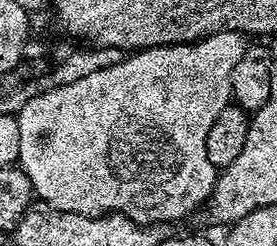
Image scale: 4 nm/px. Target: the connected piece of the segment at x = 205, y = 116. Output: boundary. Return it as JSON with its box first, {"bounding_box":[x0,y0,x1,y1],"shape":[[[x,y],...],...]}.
{"bounding_box":[16,31,249,227],"shape":[[[222,31],[218,35],[204,37],[190,45],[155,45],[152,49],[141,49],[125,56],[122,63],[114,67],[106,67],[94,71],[94,75],[86,75],[86,79],[78,79],[74,83],[66,83],[57,89],[46,91],[30,103],[26,103],[16,117],[18,123],[18,151],[20,160],[18,168],[30,179],[33,194],[40,197],[49,209],[57,209],[63,213],[84,215],[86,217],[102,217],[110,213],[119,213],[129,217],[136,225],[145,227],[161,227],[167,221],[180,221],[188,217],[196,208],[207,206],[212,188],[216,182],[218,171],[214,163],[210,163],[210,155],[206,155],[206,135],[210,135],[210,126],[218,114],[232,101],[232,84],[230,75],[234,75],[234,66],[248,49],[249,42],[245,34],[234,31]]]}

